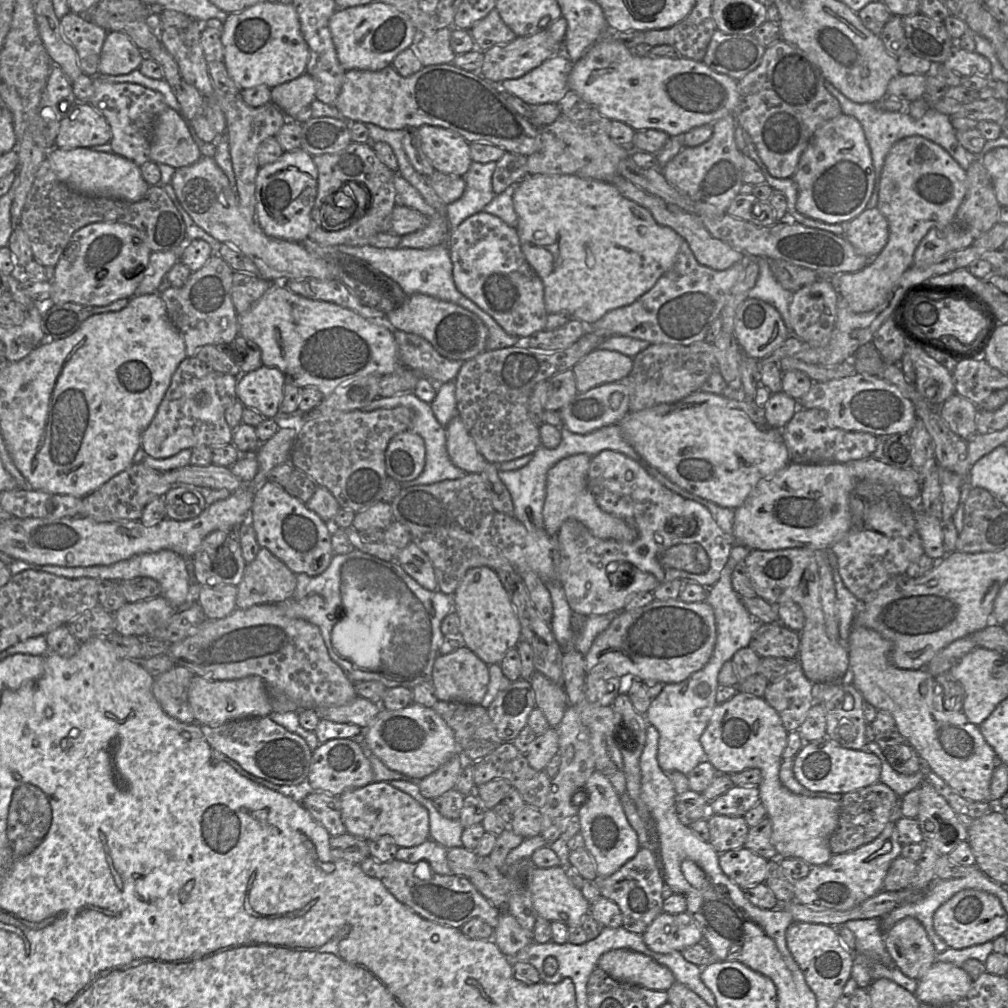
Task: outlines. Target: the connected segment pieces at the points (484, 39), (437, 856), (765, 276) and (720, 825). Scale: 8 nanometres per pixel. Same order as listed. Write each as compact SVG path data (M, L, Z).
M493 9L485 18L470 29L476 49L486 51L494 45L508 43L517 36L502 20L498 10Z
M429 838L417 846L398 848L395 857L408 863L426 861L435 873L451 875L453 873L448 865L447 851L448 849Z
M766 258L756 259L759 274L754 287L749 291L748 297L762 300L772 305L780 314L784 324L790 324L789 305L793 293L784 289L775 279Z
M712 814L708 818L709 843L719 854L745 846L750 827L744 816Z

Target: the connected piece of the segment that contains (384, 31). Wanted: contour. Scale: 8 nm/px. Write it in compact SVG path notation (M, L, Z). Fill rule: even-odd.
M380 2L337 9L330 18L329 29L339 63L345 71L380 71L392 65L394 58L413 47L417 40L417 30L408 15Z

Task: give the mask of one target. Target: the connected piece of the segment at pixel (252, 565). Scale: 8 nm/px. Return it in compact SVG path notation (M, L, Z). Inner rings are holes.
M260 547L255 559L246 564L242 580L237 585L236 606L240 609L248 609L254 605L284 601L294 593L296 585L296 574L268 549Z

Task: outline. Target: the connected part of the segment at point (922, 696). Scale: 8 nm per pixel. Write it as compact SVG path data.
M853 626L848 640L849 679L862 694L865 701L877 710L890 713L895 719L896 728L915 748L924 769L933 771L941 777L960 796L975 802L990 801L990 784L998 758L992 747L986 742L979 726L971 723L963 711L947 711L942 705L942 695L935 693L937 682L926 669L901 669L890 658L892 645L877 631Z

